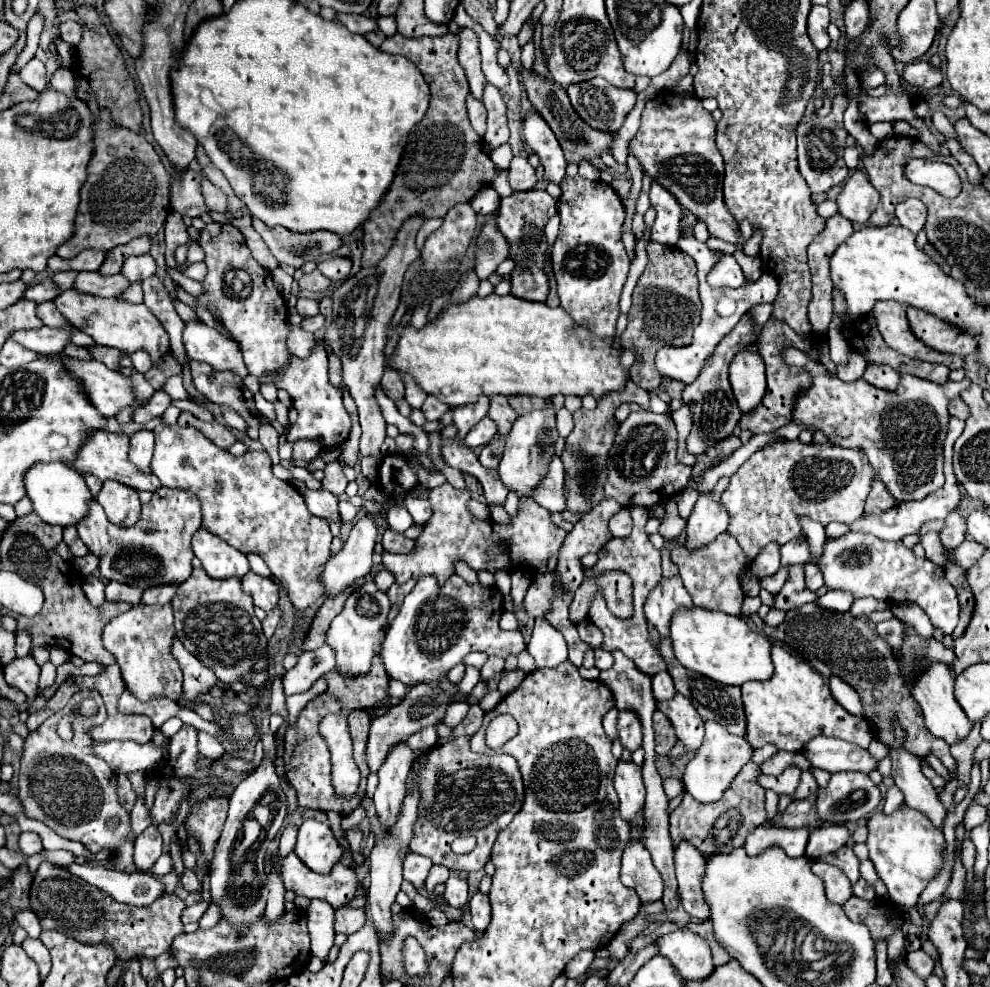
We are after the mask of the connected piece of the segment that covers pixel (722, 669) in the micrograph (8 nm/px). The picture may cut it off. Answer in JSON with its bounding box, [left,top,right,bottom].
[670,608,774,686]

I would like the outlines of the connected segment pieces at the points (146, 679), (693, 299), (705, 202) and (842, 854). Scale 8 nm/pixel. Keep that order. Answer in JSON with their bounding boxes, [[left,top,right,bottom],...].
[[104,604,182,702],[620,242,700,376],[630,90,744,244],[822,844,860,882]]

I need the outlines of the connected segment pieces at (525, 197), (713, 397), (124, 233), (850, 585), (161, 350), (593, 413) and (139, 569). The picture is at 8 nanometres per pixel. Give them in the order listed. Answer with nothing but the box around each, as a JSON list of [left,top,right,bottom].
[[498,190,556,302],[682,312,758,456],[56,110,170,258],[820,532,958,634],[54,290,170,364],[562,380,650,512],[76,488,202,590]]

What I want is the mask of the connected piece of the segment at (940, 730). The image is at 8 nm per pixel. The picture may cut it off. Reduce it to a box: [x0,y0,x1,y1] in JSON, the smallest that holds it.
[912,664,972,746]

